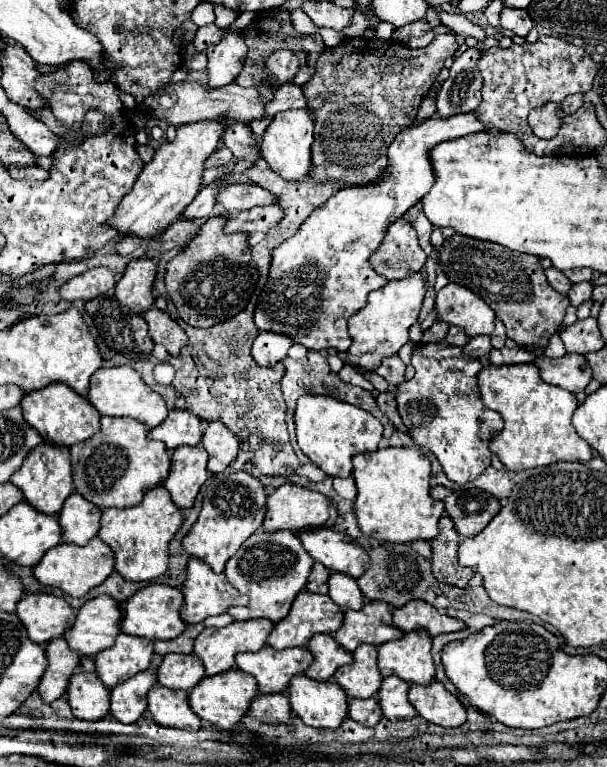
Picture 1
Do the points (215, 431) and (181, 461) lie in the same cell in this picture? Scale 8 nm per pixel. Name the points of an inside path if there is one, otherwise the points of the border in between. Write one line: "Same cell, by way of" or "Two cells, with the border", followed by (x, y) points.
Two cells, with the border (201, 444), (202, 447), (204, 447), (204, 449), (206, 449), (206, 451), (209, 453), (209, 461), (207, 464), (207, 468), (210, 473)

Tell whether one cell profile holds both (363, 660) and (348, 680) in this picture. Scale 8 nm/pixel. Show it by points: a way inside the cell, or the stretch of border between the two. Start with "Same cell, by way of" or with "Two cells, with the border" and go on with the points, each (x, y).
Same cell, by way of (350, 684)

